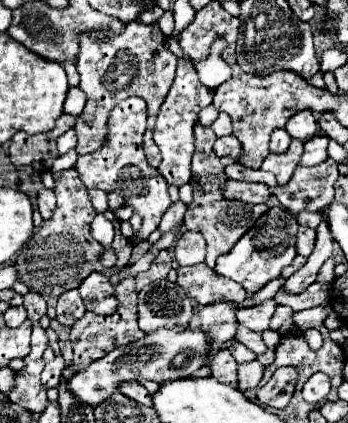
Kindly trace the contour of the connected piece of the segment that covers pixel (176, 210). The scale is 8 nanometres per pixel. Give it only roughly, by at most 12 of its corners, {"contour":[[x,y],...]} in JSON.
{"contour":[[182,201],[164,213],[162,233],[174,229],[184,219],[186,207]]}

